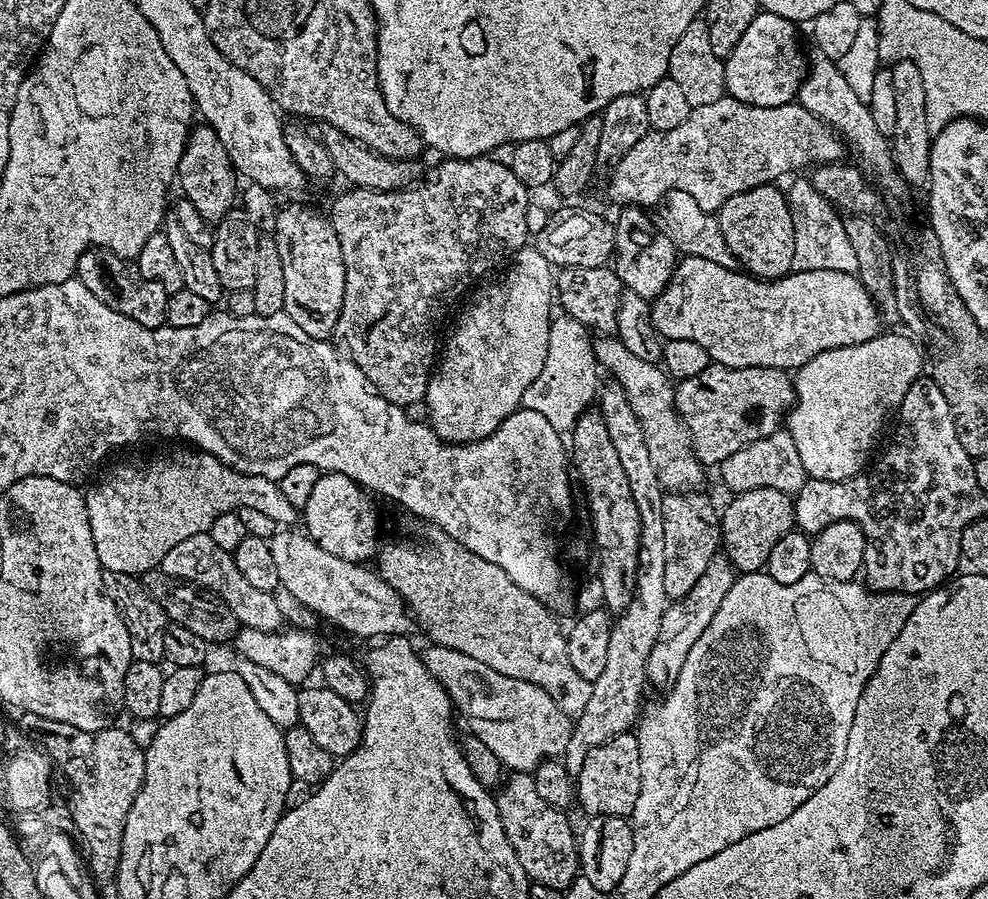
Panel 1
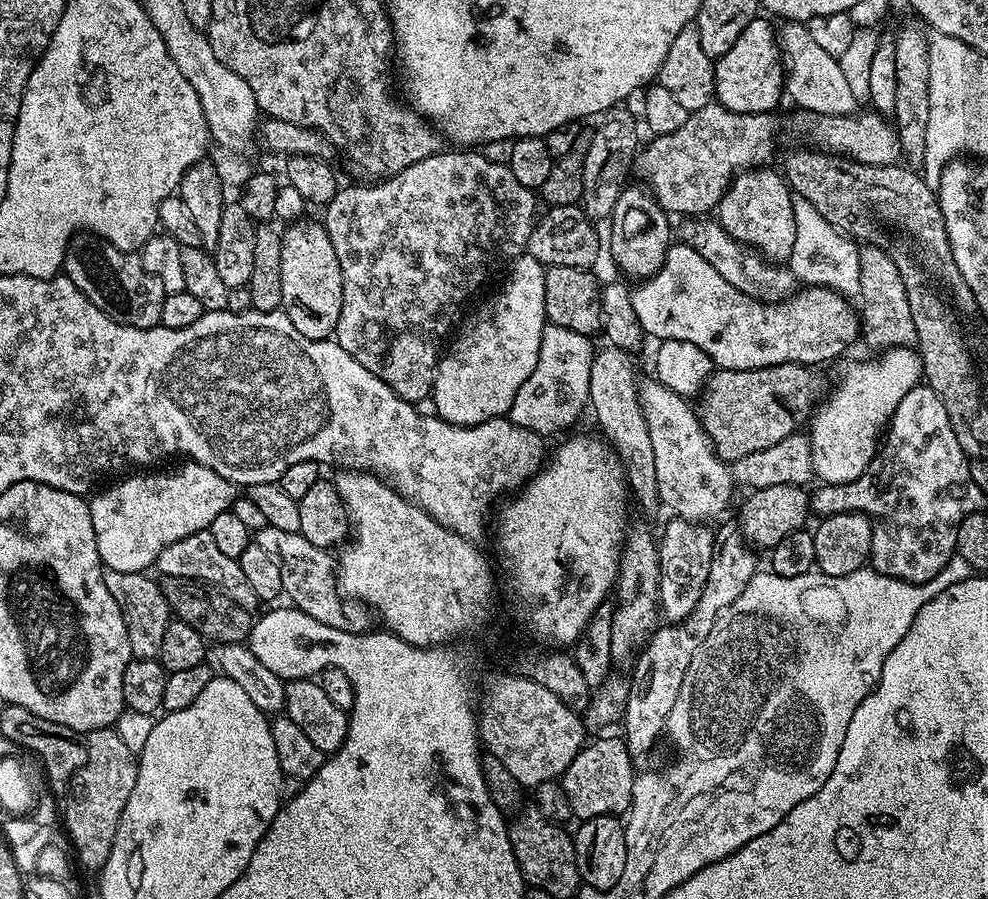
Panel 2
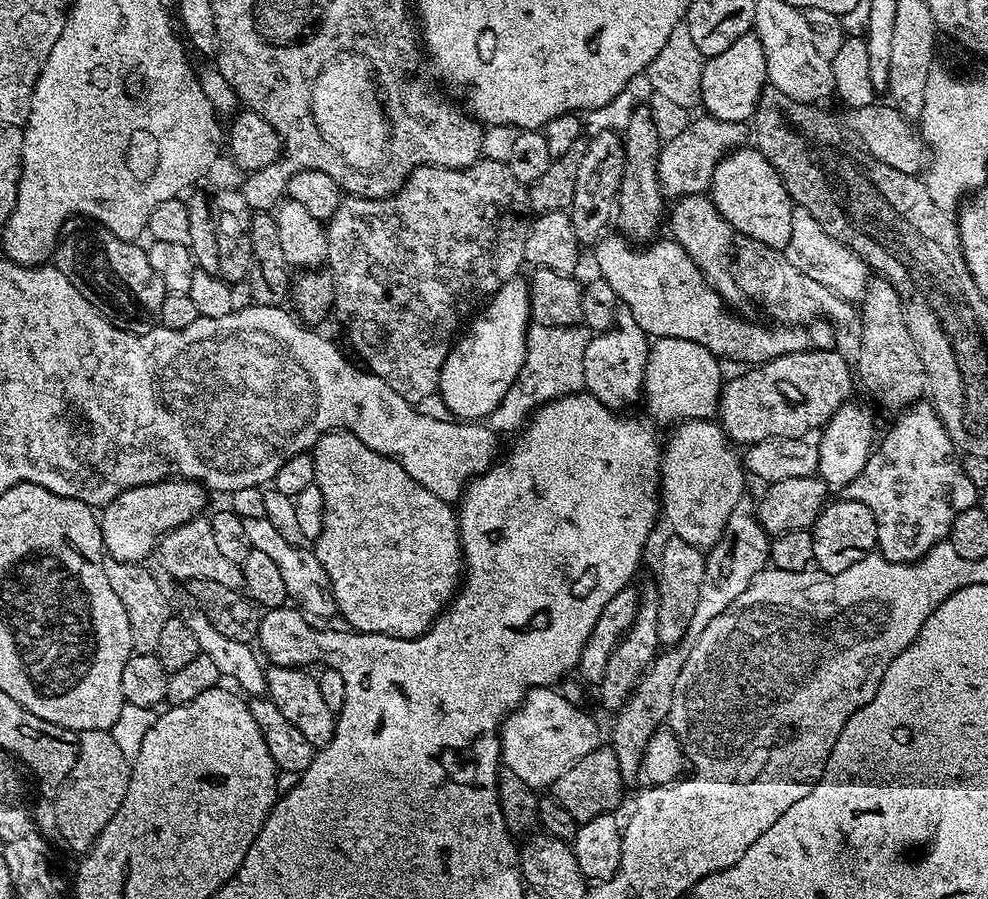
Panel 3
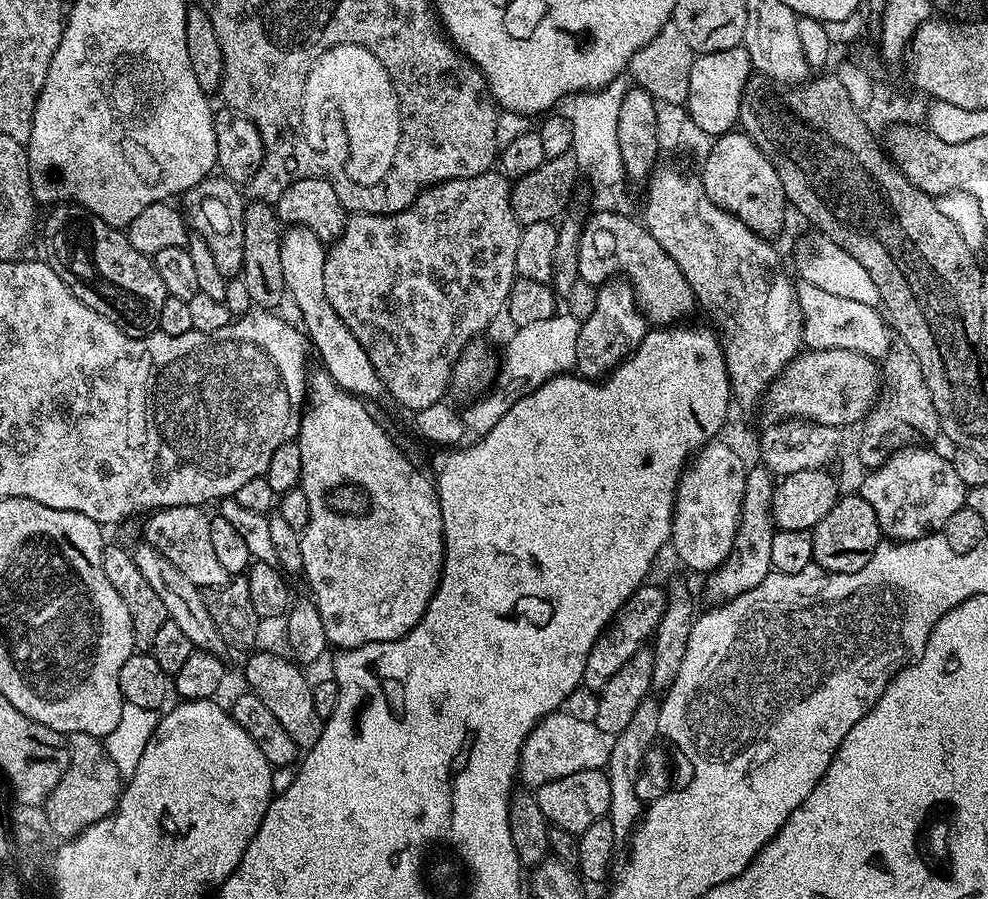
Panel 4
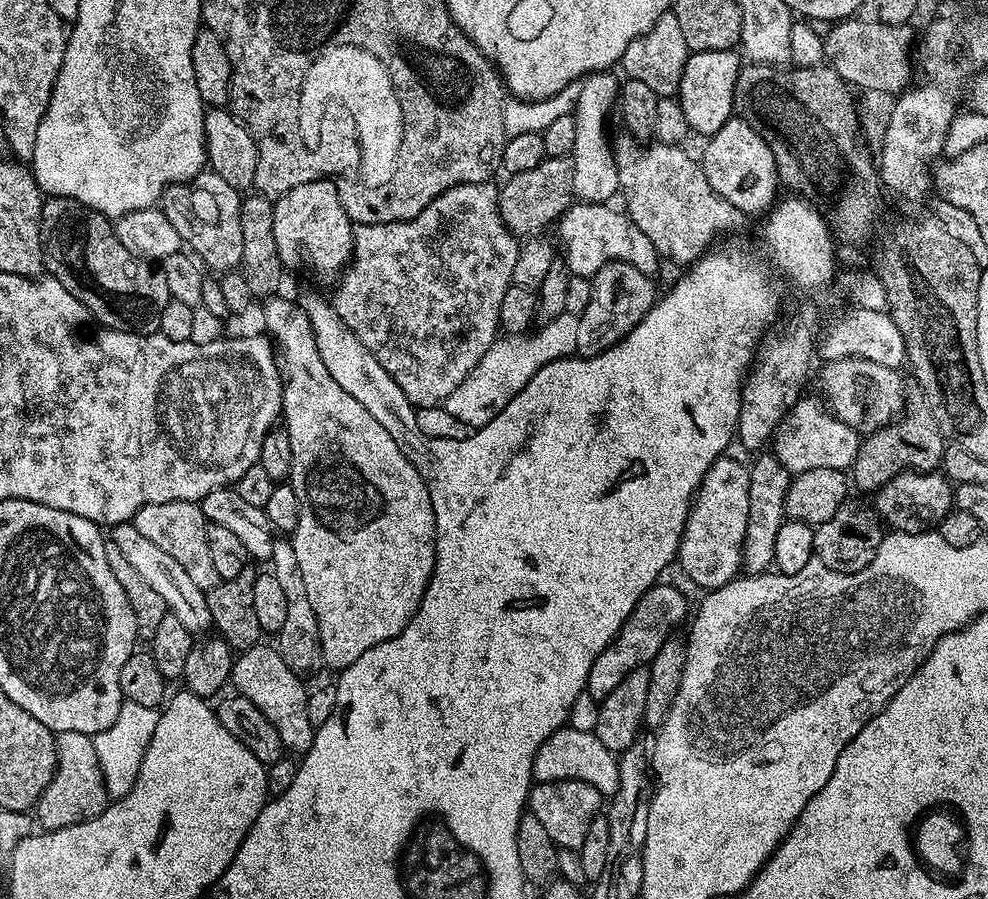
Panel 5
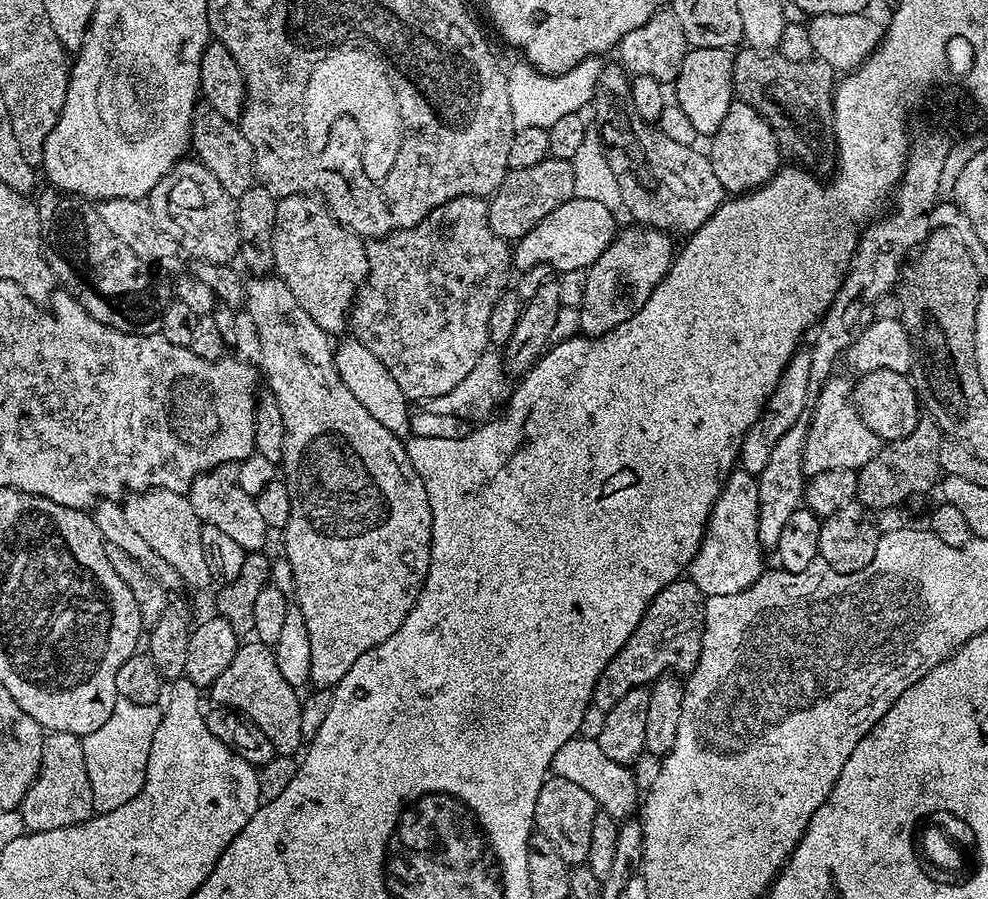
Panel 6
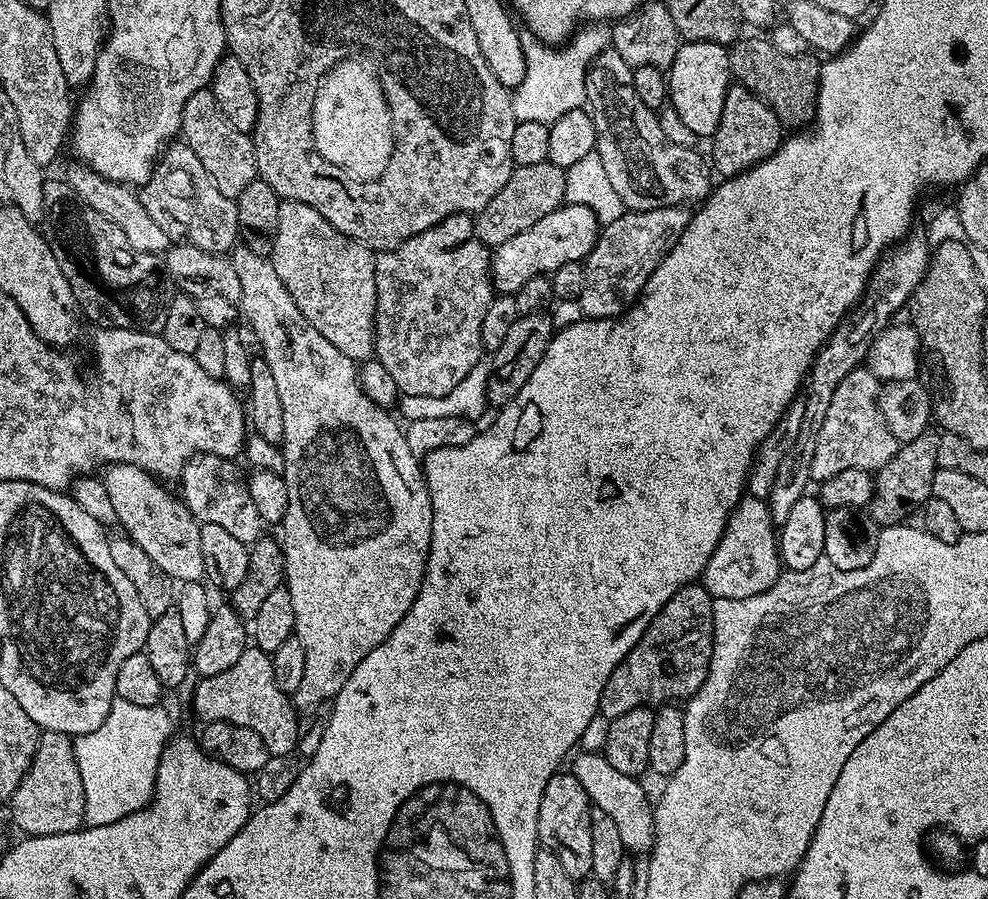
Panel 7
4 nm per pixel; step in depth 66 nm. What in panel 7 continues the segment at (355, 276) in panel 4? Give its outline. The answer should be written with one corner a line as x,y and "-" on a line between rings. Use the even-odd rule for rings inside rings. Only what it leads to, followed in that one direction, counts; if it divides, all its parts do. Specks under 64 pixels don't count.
471,215
448,216
442,222
430,226
430,230
402,242
396,248
381,251
376,256
376,325
380,328
380,351
374,356
377,360
384,356
384,361
380,364
386,366
386,374
390,374
390,378
400,380
400,384
404,384
404,388
408,388
408,396
412,392
428,392
426,398
442,398
440,392
444,395
450,394
450,390
454,390
454,386
458,386
456,380
462,382
473,366
481,363
483,359
482,336
476,336
476,332
482,332
480,320
486,318
486,310
490,310
490,302
494,299
492,278
486,278
486,274
492,266
492,258
489,249
473,236
474,220

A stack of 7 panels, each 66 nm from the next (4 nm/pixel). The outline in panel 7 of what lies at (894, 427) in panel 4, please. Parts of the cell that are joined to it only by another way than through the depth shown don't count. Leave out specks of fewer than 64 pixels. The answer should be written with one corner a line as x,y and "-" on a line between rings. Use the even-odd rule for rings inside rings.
929,430
918,434
914,442
900,445
900,449
882,466
874,476
872,497
866,506
871,520
878,526
890,524
903,524
909,519
912,511
923,509
924,503
932,496
932,483
936,473
936,455
940,436

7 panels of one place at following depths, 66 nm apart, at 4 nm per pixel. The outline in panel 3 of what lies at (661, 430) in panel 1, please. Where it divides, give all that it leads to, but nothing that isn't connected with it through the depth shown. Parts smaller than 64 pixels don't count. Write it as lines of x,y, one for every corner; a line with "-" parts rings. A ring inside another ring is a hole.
711,419
707,420
685,420
677,423
676,428
668,436
668,444
663,445
662,459
660,462
660,499
659,502
662,507
663,519
668,519
668,524
673,528
675,539
685,540
690,542
690,546
707,550
713,548
718,542
718,538
722,538
722,530
726,530
726,518
730,518
730,510
734,510
734,506
738,506
740,497
745,495
746,488
744,488
744,476
746,477
746,469
742,463
741,457
738,455
737,449
730,446
730,441
724,434
724,429
720,427
719,423
713,422

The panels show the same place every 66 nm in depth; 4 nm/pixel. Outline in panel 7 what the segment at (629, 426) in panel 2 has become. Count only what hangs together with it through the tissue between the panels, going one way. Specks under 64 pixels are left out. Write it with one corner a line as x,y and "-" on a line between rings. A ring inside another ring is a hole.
681,206
642,212
626,210
614,222
603,225
596,245
583,261
586,286
582,286
579,298
581,313
589,320
611,320
628,311
640,299
648,279
691,220
692,212

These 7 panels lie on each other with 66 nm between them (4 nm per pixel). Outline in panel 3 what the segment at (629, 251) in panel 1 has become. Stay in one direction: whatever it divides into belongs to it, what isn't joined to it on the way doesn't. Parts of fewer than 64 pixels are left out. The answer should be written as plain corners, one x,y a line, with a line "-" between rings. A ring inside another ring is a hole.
647,106
638,107
632,111
627,126
622,129
622,139
624,144
625,168
622,174
621,186
617,192
614,224
620,227
617,228
619,235
623,236
625,240
636,246
644,246
657,239
658,233
656,231
659,230
660,224
662,228
666,220
666,204
664,208
666,197
660,187
660,179
656,173
662,141
658,130
654,127
654,118
650,118
650,110

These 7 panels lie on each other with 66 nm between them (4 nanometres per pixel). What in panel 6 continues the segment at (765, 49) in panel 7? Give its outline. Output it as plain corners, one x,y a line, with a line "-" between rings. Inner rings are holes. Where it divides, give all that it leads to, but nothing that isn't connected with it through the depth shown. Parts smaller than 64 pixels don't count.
747,46
741,47
732,58
735,99
758,110
770,130
774,130
781,153
800,166
824,164
833,159
832,93
837,83
838,72
817,58
792,62
779,51
759,52

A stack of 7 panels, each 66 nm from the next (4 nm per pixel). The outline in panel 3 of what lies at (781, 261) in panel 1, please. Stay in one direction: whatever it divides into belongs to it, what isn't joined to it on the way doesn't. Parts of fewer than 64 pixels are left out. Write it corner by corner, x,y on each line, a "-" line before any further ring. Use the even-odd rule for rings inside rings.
745,146
723,156
714,170
710,189
712,205
743,239
784,249
790,242
793,203
778,170
755,147

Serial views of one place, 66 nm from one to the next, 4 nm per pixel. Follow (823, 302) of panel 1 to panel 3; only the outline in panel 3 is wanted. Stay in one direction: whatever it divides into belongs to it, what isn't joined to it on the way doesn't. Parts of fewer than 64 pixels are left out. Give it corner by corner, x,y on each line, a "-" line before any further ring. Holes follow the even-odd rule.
619,234
604,238
594,248
599,275
610,282
619,303
649,338
686,338
698,342
698,346
706,346
717,358
729,356
732,360
745,360
748,366
765,364
782,354
809,351
810,345
816,350
828,350
835,345
832,344
836,340
833,325
824,318
812,321
807,327
767,328
728,312
725,297
704,277
694,258
671,238
657,239
639,250
634,250
-
808,340
812,344
808,344

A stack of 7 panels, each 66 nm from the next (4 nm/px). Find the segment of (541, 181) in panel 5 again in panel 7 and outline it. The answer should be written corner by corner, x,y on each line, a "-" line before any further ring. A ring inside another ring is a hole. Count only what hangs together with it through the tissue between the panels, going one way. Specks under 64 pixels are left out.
543,160
534,166
513,167
510,178
494,198
483,208
474,220
474,236
481,244
494,250
502,242
514,238
514,234
522,234
522,230
530,230
534,222
546,218
565,203
566,178
565,169
554,166
550,161

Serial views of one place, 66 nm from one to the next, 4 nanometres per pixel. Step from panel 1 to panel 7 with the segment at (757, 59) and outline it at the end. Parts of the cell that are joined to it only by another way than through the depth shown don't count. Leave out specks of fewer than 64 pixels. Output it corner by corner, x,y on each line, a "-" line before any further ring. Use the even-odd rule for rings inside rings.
697,40
681,43
678,54
674,54
674,62
666,69
666,79
667,103
678,114
678,118
682,118
683,124
694,130
697,138
710,138
715,134
722,122
726,94
734,80
728,48
722,44

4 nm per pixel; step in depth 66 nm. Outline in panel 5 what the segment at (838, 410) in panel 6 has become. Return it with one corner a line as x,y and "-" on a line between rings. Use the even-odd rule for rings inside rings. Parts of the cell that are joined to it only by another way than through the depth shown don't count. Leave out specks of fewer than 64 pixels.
815,395
807,396
797,400
796,405
776,427
776,433
770,441
771,451
778,462
782,462
788,472
793,474
806,470
851,469
860,449
861,433
855,432
850,426
846,426
846,422
832,415
823,399

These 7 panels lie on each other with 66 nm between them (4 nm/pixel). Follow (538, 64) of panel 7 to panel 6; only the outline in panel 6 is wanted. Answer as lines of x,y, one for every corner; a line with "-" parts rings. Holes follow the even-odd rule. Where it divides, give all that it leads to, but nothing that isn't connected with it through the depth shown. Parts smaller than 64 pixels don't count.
588,56
570,71
550,76
537,71
528,61
518,60
518,63
507,71
510,112
516,130
533,126
548,129
558,122
563,114
581,113
596,95
598,76
605,63
601,56

